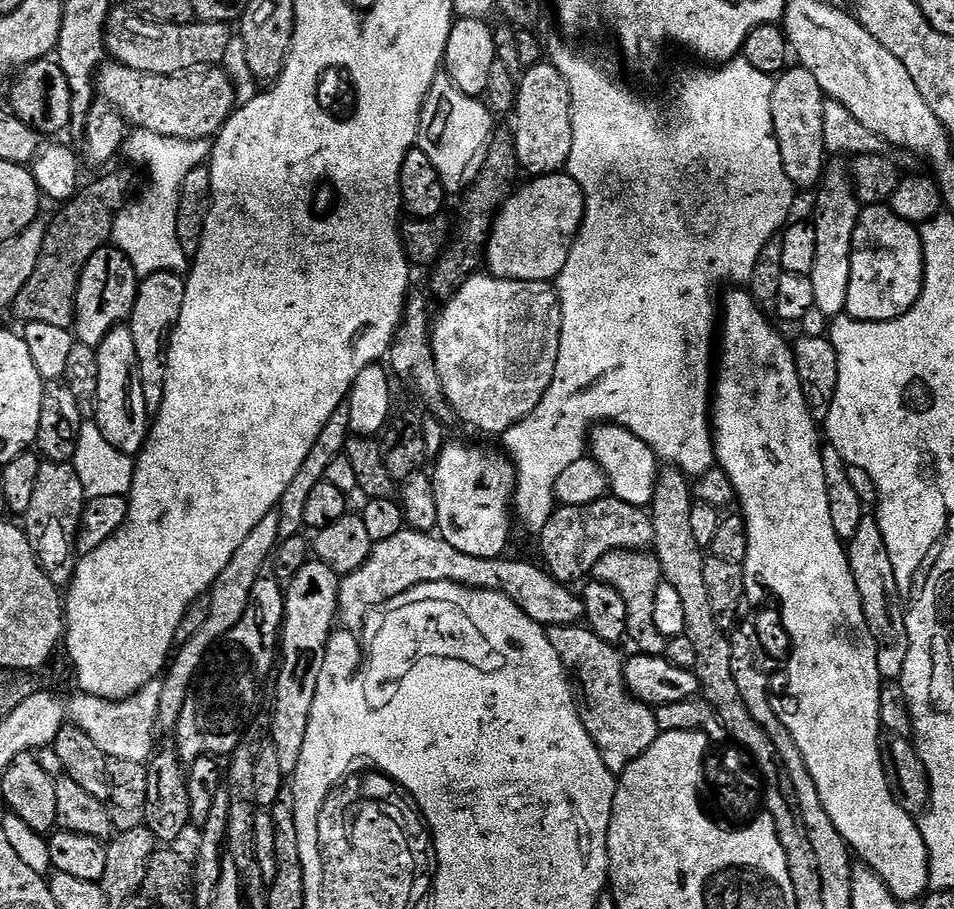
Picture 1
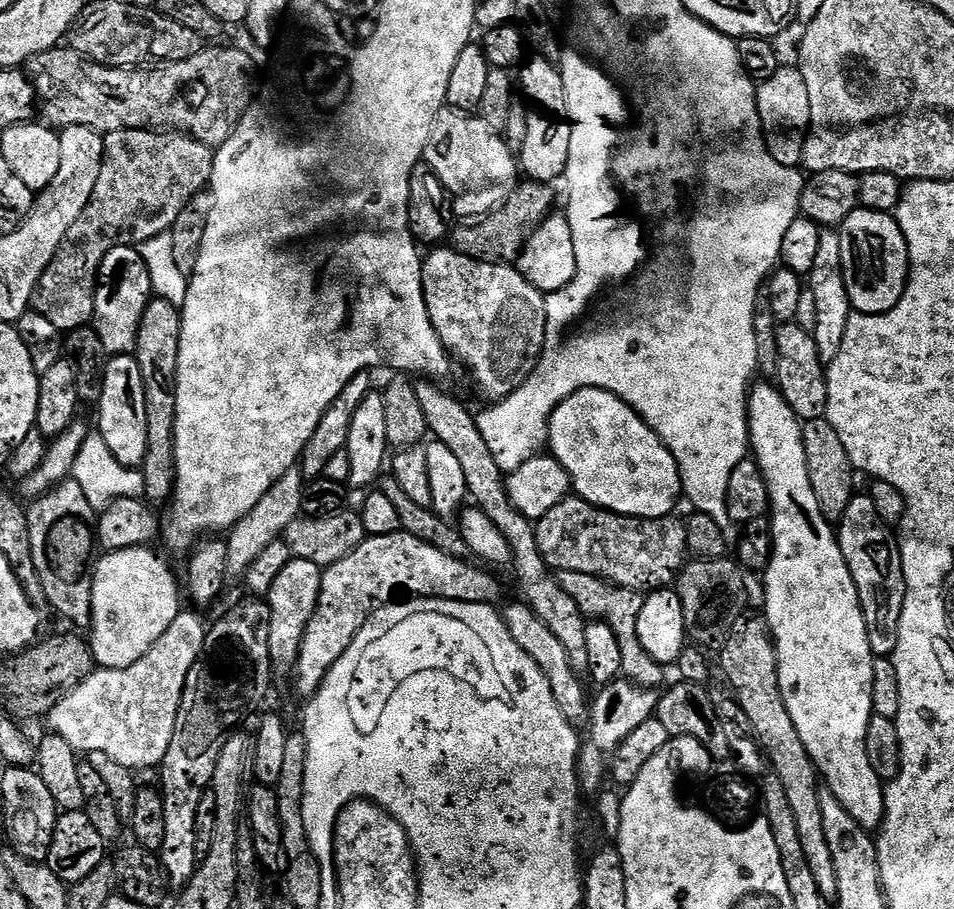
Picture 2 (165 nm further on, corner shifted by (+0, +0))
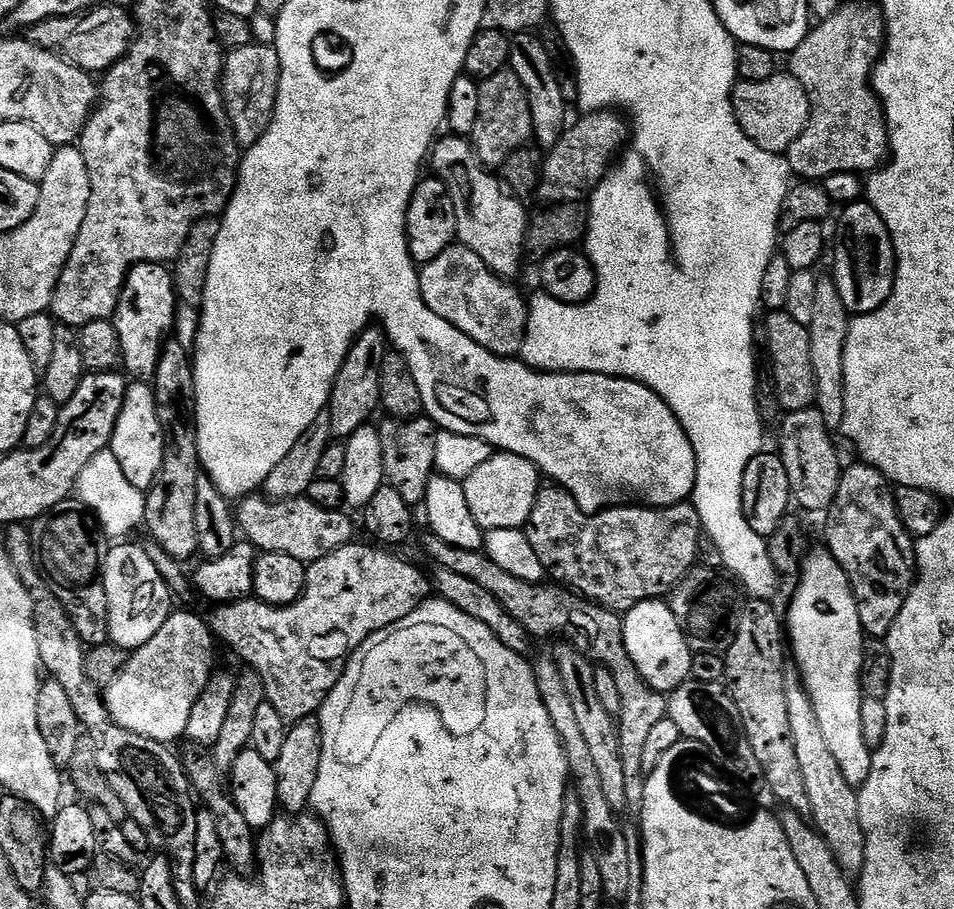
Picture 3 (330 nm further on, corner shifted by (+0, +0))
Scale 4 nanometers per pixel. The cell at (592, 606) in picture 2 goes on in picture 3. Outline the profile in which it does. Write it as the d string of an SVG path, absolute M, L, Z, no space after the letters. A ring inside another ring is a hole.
M431 534L425 536L424 552L433 560L431 563L435 567L454 570L454 574L462 574L464 577L473 580L477 586L482 586L482 590L494 594L494 598L498 598L498 602L502 602L502 606L506 606L506 614L510 614L510 618L514 618L514 622L522 625L527 630L529 637L560 635L560 638L574 645L580 652L585 653L589 660L595 662L599 667L610 670L610 674L614 674L618 694L622 697L622 706L620 707L616 729L618 730L618 750L622 754L622 770L626 773L623 803L628 804L628 812L632 815L632 818L639 817L644 805L644 781L646 779L646 773L642 770L642 749L646 746L650 730L654 730L654 725L665 720L668 715L668 696L654 690L642 678L642 674L638 674L638 670L626 650L624 622L621 613L611 612L609 608L603 608L593 600L586 600L583 596L556 582L541 582L538 584L522 582L522 578L514 578L514 574L509 574L508 571L500 569L495 562L490 562L490 558L485 556L483 551L459 549L458 546L444 542L442 538Z

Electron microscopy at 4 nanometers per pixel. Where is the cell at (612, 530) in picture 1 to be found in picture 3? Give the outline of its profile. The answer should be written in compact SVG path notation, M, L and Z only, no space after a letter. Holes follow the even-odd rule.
M559 486L541 487L526 531L530 546L534 546L534 554L538 554L545 573L553 581L586 600L593 600L603 608L621 614L647 600L667 597L678 581L691 572L697 563L698 542L702 535L698 510L691 502L669 508L617 506L591 513L580 509L575 498Z

